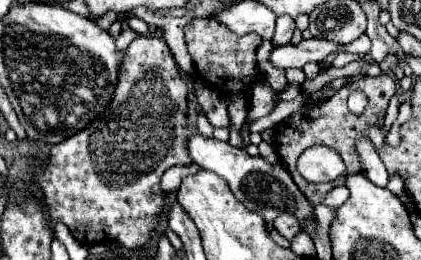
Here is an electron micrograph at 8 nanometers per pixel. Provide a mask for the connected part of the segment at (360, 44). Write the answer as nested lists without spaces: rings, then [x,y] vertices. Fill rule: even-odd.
[[[361,35],[359,39],[355,39],[355,41],[353,41],[353,43],[349,43],[347,47],[343,47],[343,51],[349,51],[349,53],[355,53],[355,55],[363,57],[363,55],[367,55],[369,47],[371,47],[369,37],[367,37],[367,35]]]

